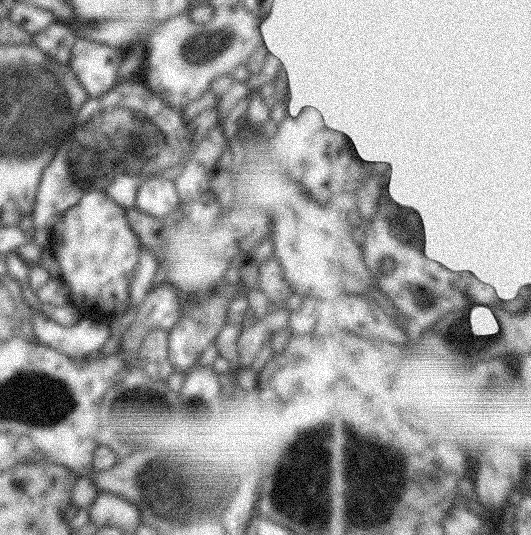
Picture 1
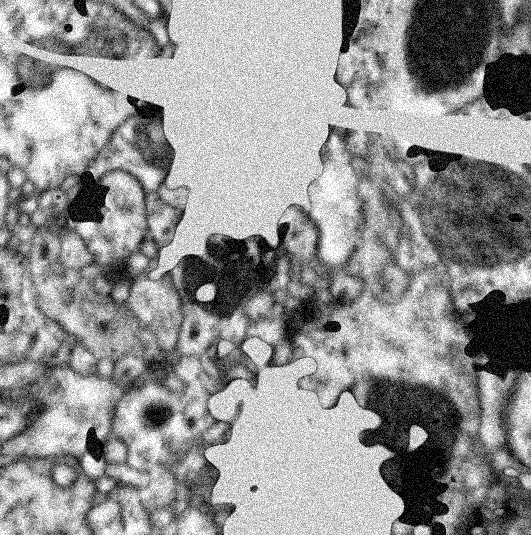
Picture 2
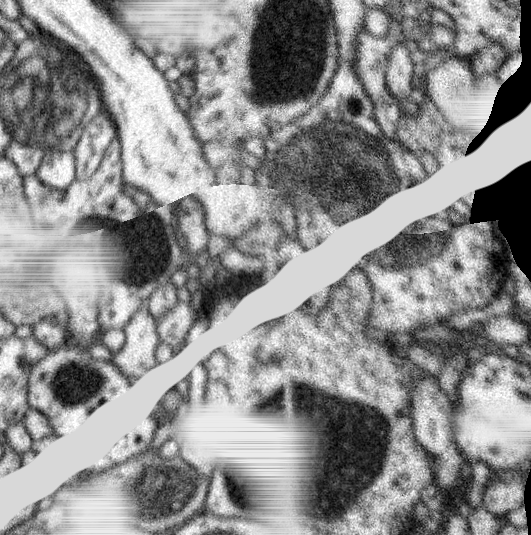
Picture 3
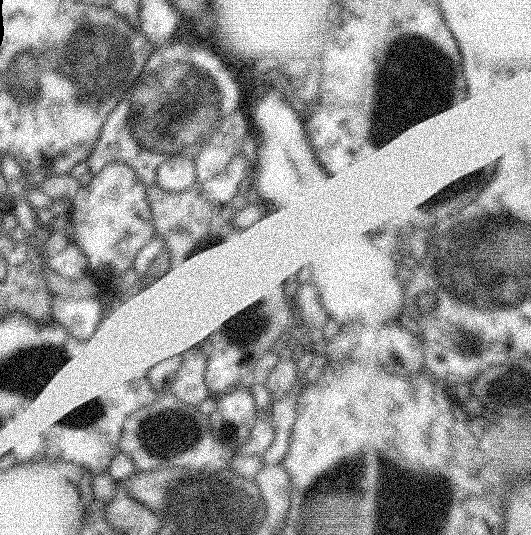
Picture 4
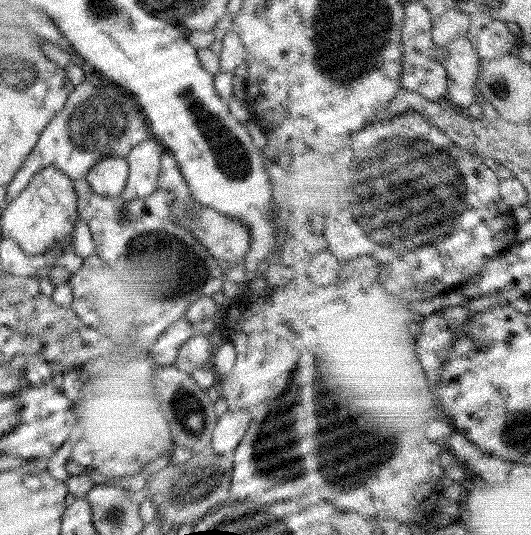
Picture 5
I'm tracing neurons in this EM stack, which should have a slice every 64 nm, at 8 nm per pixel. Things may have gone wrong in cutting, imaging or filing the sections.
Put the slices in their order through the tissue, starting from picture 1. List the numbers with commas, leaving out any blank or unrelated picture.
1, 4, 3, 2, 5

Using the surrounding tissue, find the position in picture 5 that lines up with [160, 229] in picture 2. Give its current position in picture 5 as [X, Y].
[97, 224]

